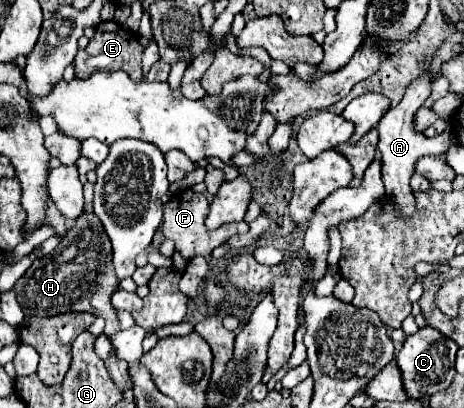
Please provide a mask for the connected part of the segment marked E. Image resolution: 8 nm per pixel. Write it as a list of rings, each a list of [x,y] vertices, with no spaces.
[[[101,22],[99,28],[95,28],[95,36],[89,40],[89,46],[79,50],[75,56],[75,62],[73,62],[75,76],[89,78],[91,74],[101,72],[101,70],[123,70],[133,80],[139,80],[141,78],[141,56],[143,56],[143,48],[133,32],[125,30],[117,22]]]

